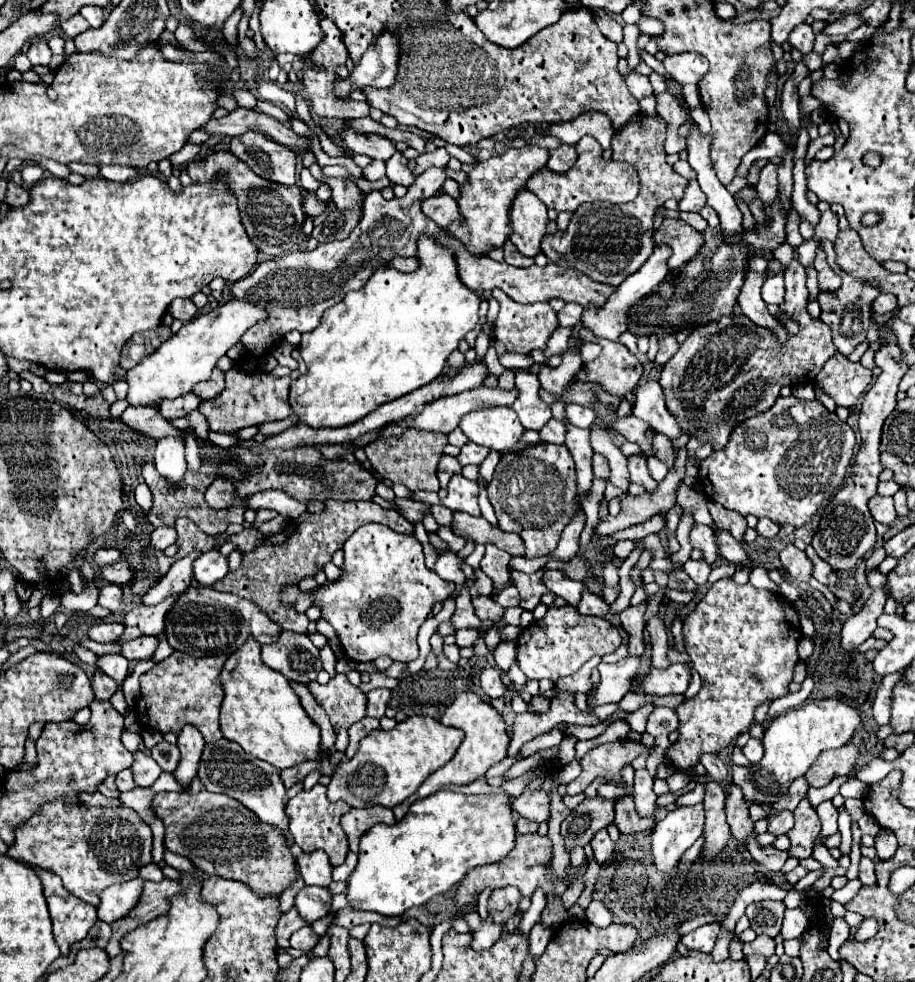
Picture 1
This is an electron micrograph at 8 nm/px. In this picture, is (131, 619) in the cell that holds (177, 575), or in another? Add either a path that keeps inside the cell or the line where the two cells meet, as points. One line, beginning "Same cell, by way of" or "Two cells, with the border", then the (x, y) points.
Two cells, with the border (142, 604), (144, 606), (155, 606), (159, 603), (162, 603), (165, 599), (178, 596)

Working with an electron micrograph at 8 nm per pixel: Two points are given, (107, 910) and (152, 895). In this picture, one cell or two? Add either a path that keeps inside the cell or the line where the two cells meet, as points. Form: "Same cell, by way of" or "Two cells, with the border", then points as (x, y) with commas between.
Two cells, with the border (111, 924), (126, 918), (135, 910), (135, 907), (139, 904), (140, 896), (143, 894), (145, 880)

